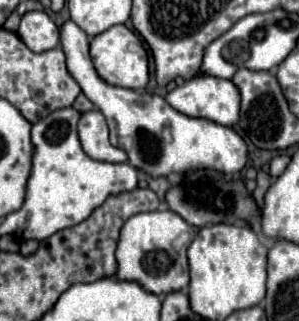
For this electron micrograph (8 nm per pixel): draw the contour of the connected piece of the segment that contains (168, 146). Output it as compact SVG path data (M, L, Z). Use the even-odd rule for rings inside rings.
M71 19L61 25L61 47L67 59L67 71L79 83L85 97L105 115L113 145L123 149L129 163L149 177L167 177L169 173L185 173L197 169L215 169L221 173L237 173L247 163L247 145L231 129L207 119L187 117L175 111L163 97L147 91L133 91L105 83L89 57L89 37Z

